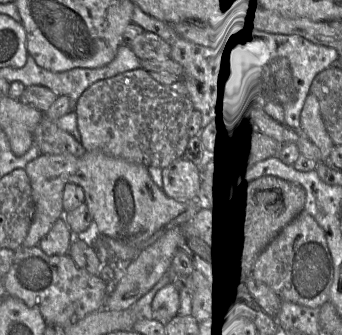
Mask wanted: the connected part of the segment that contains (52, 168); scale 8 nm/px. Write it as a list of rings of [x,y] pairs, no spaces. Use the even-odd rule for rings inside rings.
[[[85,152],[81,157],[72,154],[40,154],[24,168],[30,180],[35,211],[24,247],[32,247],[50,231],[64,214],[62,194],[66,183],[82,187],[84,203],[100,234],[130,245],[147,246],[161,231],[183,212],[187,201],[178,201],[166,195],[152,180],[144,164],[127,161],[101,152]]]

